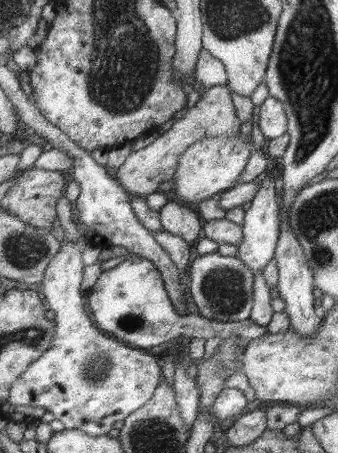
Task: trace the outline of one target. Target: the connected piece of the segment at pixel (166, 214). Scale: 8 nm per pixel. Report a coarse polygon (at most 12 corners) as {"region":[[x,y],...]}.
{"region":[[185,203],[160,209],[163,230],[190,245],[201,220]]}

